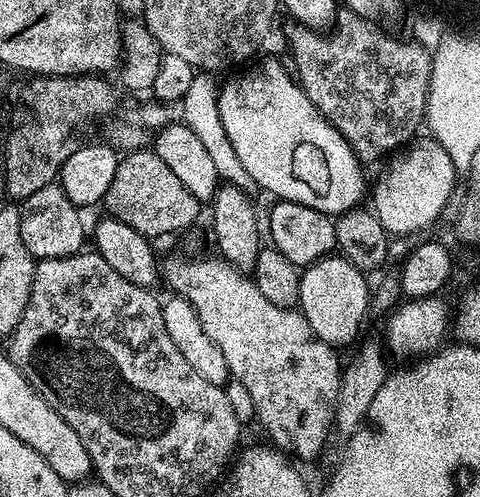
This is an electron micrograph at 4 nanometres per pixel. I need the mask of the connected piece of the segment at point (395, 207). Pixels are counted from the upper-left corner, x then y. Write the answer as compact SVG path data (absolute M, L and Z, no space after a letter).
M420 144L400 149L385 165L382 178L372 185L372 211L386 228L387 234L395 238L406 237L409 233L422 233L425 229L432 228L454 193L454 180L460 177L459 170L455 169L444 147Z

